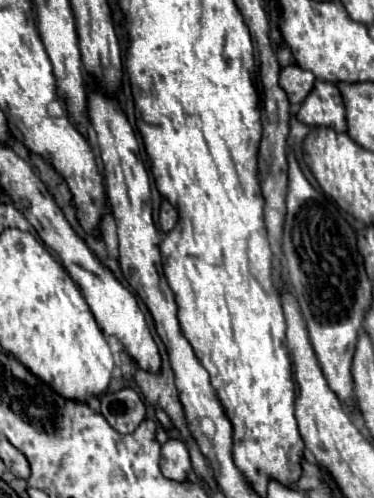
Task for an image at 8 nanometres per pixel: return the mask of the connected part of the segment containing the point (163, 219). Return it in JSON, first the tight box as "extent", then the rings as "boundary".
{"extent":[159,199,177,233],"boundary":[[[163,199],[161,209],[159,209],[159,225],[161,225],[161,229],[167,233],[167,231],[171,231],[175,227],[175,223],[177,223],[177,211],[171,207],[171,203],[167,199]]]}

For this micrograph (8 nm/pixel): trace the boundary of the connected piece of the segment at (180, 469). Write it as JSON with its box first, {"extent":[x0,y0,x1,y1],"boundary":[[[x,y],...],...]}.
{"extent":[161,439,191,481],"boundary":[[[167,439],[161,445],[161,471],[169,479],[183,481],[191,469],[189,451],[181,439]]]}

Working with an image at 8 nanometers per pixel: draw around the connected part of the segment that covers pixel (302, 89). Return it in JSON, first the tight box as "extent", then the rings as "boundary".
{"extent":[279,65,315,105],"boundary":[[[287,65],[281,69],[279,75],[279,85],[285,89],[293,105],[299,105],[309,95],[309,91],[313,89],[313,81],[315,75],[311,71],[301,69],[299,65]]]}

